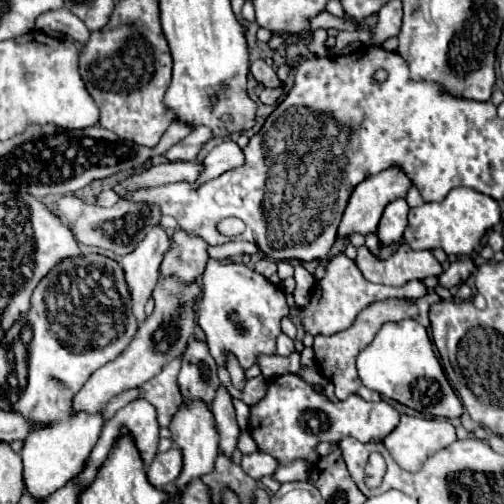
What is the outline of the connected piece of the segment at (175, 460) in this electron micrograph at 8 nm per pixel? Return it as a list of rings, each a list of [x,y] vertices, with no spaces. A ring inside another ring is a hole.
[[[172,447],[166,453],[158,453],[152,465],[148,465],[146,469],[148,481],[158,489],[166,489],[166,485],[174,483],[180,471],[182,471],[182,451],[178,447]]]

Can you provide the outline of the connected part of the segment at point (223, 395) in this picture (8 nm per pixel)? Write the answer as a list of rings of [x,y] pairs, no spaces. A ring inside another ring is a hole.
[[[220,385],[216,391],[216,397],[212,401],[212,413],[216,419],[216,427],[220,433],[220,449],[226,455],[232,455],[236,449],[236,441],[240,435],[236,415],[234,415],[234,405],[232,405],[232,395],[228,393],[226,385]]]

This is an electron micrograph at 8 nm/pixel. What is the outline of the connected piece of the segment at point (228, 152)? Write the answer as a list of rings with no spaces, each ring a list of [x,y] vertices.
[[[222,141],[204,157],[204,173],[198,177],[194,185],[202,185],[208,179],[222,175],[224,171],[236,169],[244,165],[244,151],[236,141]]]

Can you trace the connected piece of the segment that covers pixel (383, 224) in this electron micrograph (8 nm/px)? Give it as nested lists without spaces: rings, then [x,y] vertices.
[[[396,199],[384,209],[384,215],[378,225],[378,237],[382,243],[388,245],[388,243],[396,243],[402,239],[402,233],[406,229],[408,211],[410,211],[410,207],[408,207],[406,199]]]

